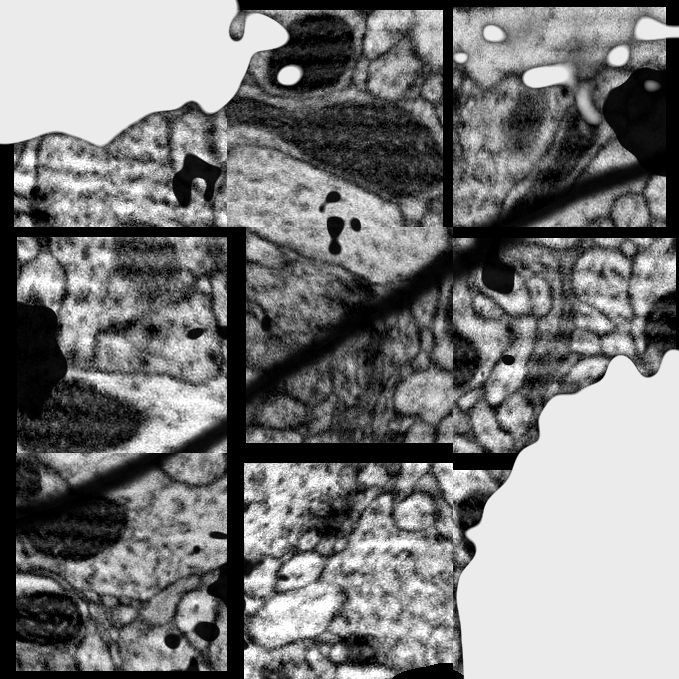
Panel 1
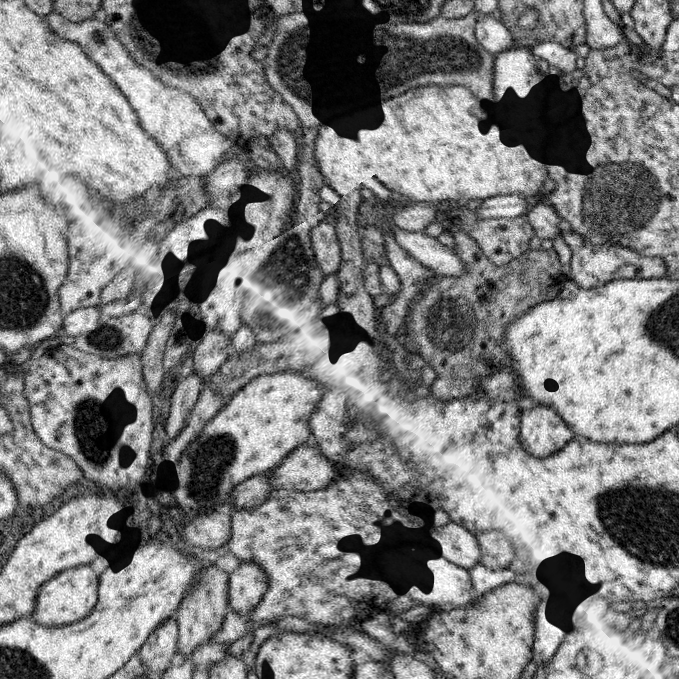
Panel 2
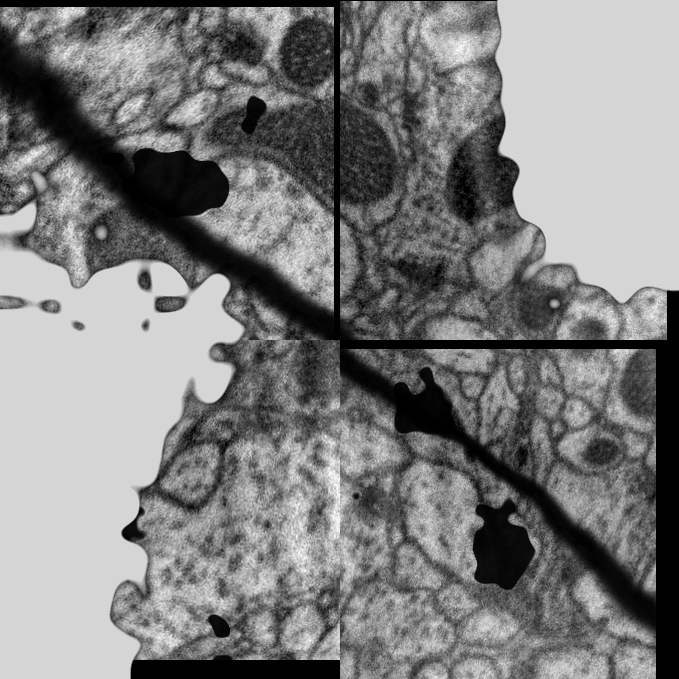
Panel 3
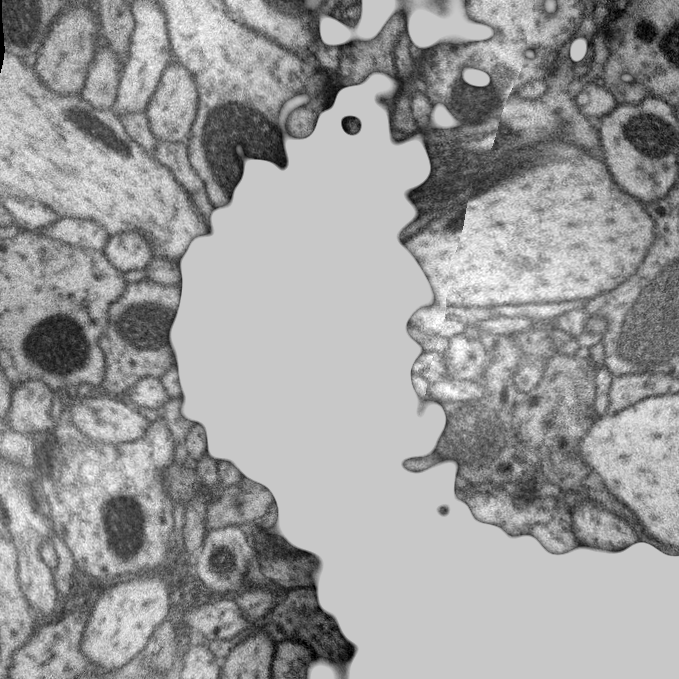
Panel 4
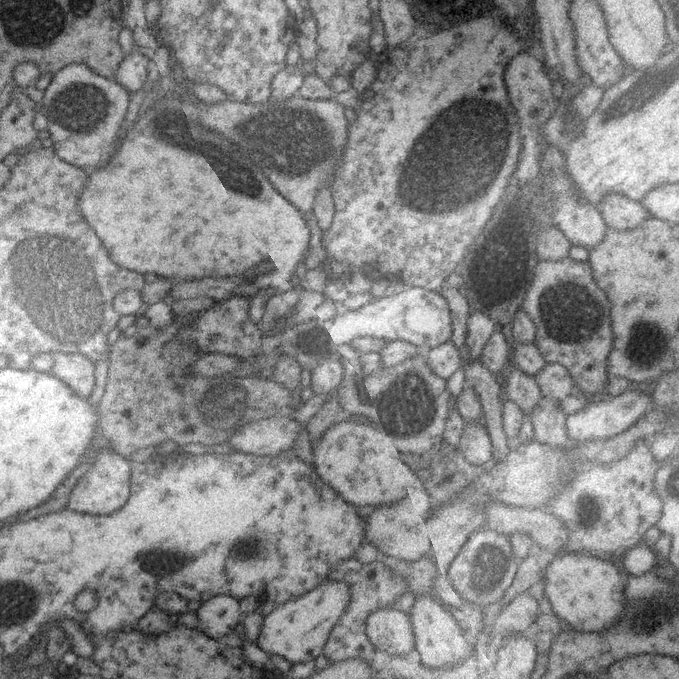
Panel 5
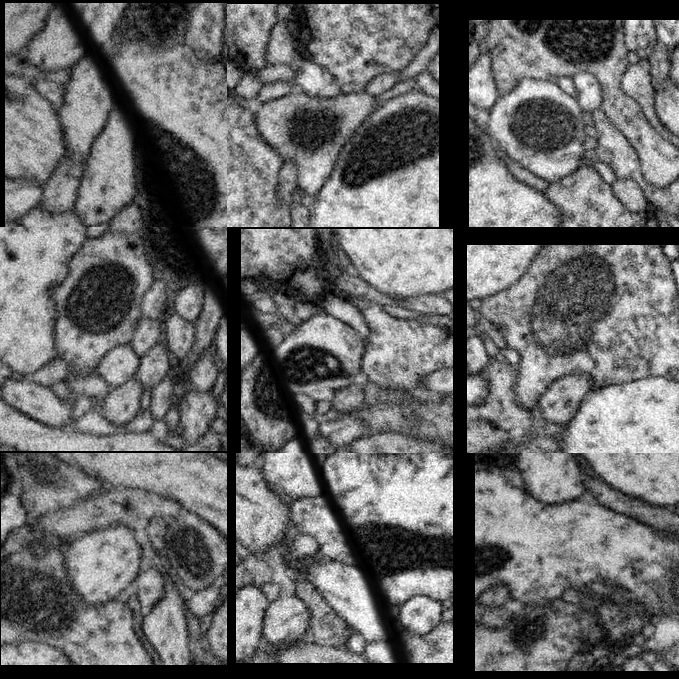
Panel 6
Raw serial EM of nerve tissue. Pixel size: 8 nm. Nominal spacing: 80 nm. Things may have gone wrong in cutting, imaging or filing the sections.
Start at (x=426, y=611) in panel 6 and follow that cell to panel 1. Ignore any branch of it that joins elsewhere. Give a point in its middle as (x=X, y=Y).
(x=300, y=570)

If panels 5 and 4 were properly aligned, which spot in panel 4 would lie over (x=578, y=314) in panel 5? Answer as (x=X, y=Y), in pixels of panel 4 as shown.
(x=137, y=324)

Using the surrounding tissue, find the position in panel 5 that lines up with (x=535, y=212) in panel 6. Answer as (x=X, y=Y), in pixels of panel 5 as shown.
(x=87, y=192)

